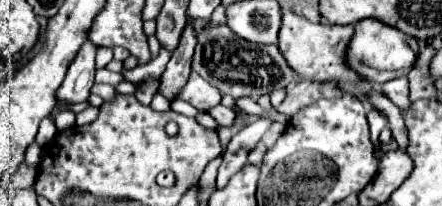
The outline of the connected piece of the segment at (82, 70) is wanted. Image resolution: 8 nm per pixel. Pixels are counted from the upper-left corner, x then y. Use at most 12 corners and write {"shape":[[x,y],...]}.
{"shape":[[87,40],[55,94],[51,120],[65,106],[89,100],[95,50]]}

